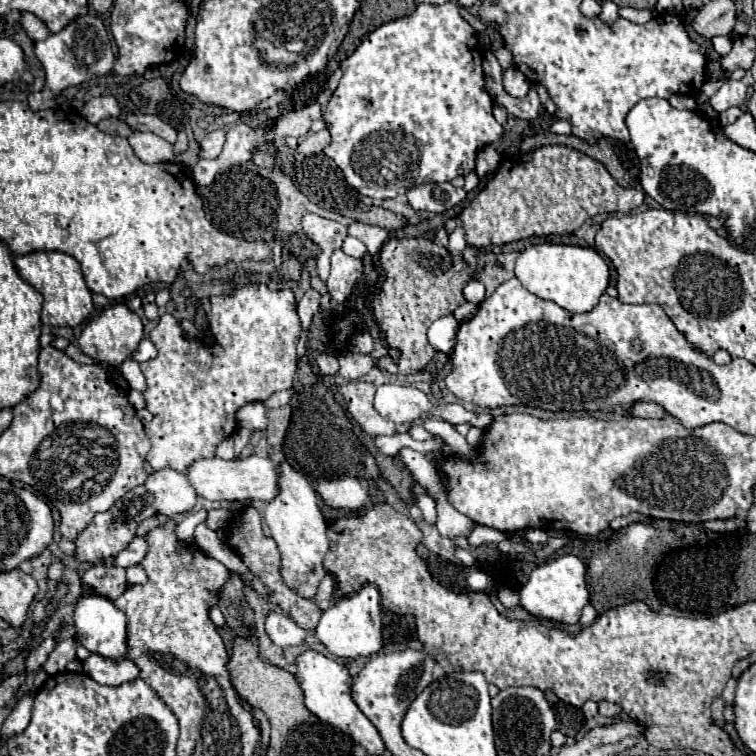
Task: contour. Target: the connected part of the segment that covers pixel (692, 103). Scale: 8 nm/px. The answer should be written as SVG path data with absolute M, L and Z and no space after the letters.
M674 94L670 97L669 102L677 109L687 109L694 111L697 108L697 103L694 98L681 94Z

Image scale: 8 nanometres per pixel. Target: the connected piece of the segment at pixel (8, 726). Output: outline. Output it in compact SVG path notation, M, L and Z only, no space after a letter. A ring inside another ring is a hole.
M26 694L24 698L18 700L16 708L12 710L12 714L6 718L4 726L2 726L2 738L10 738L14 734L24 732L24 728L30 724L30 712L32 712L32 696Z

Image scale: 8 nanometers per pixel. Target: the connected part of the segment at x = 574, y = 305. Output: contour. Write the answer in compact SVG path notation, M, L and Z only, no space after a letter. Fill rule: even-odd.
M538 244L526 248L516 260L516 278L538 298L552 300L570 312L590 312L608 286L608 264L592 248L566 244Z

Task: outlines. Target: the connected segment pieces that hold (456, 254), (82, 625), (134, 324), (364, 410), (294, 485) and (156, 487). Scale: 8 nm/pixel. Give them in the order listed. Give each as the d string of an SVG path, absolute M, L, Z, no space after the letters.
M456 228L450 234L450 242L448 242L448 252L452 254L452 258L462 258L462 252L466 248L466 240L464 240L464 230Z
M82 594L82 598L76 604L74 610L74 624L78 638L84 648L88 648L92 654L100 654L108 660L124 660L126 658L126 616L108 600L98 594Z
M120 302L120 304L114 304L106 310L102 310L94 320L90 320L86 324L86 328L82 330L82 334L78 338L78 344L80 344L80 350L84 354L92 356L98 364L120 366L138 348L138 344L142 340L142 334L144 334L142 332L142 320L138 318L138 314L128 310L128 306Z
M346 382L338 386L338 392L346 400L346 410L366 434L394 434L394 424L374 410L374 390L376 386L370 382Z
M286 460L278 464L278 498L274 498L274 502L268 502L264 518L268 528L272 530L272 538L282 552L282 576L286 584L296 588L300 596L316 596L318 584L326 576L322 568L322 560L328 552L326 520L318 508L314 488L306 480L306 476L292 468Z
M170 468L152 472L142 486L136 486L134 490L126 492L124 498L120 498L120 502L116 502L110 510L94 516L90 526L86 526L86 530L82 530L82 534L78 534L78 538L74 542L76 544L74 558L78 562L90 562L90 564L108 562L132 542L136 526L142 520L146 520L154 514L164 514L168 518L174 518L180 512L192 510L196 504L196 498L198 496L184 474L170 470Z

